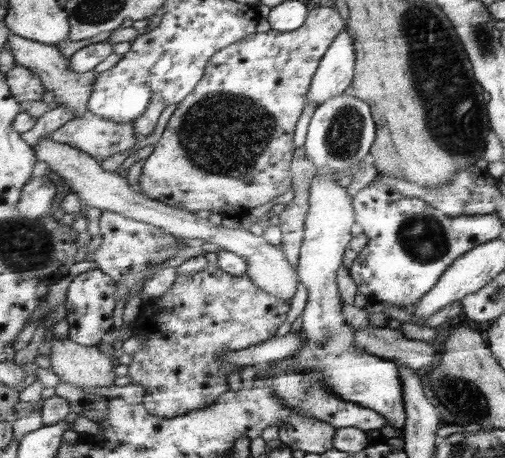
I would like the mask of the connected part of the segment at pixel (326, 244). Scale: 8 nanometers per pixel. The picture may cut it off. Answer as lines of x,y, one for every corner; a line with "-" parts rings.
320,168
317,176
311,182
309,188
309,210
304,223
304,234
301,249
299,252
298,264
295,266
299,285
306,287
307,301
302,313
303,334
302,348
293,355
279,361
269,362
269,366
277,366
282,370
291,368
303,368
307,372
313,372
319,382
325,386
334,396
346,402
354,402
378,412
386,421
386,424
394,428
402,428
406,424
406,413
404,413
404,401
402,400
402,383
398,378
398,367
394,361
380,358
355,343
355,327
350,325
343,315
343,300
338,290
338,270
346,252
346,245
352,238
352,224
357,222
354,214
353,198
348,196
349,192
344,186
338,184
340,175

